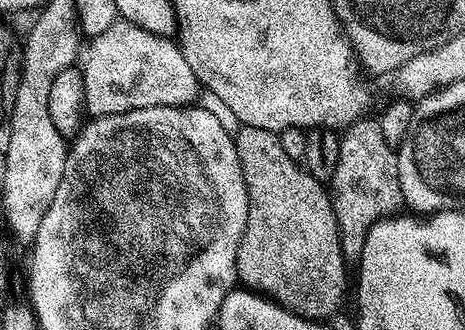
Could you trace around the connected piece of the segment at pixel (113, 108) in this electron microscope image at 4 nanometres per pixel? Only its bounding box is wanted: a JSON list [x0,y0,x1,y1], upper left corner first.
[81,22,201,116]

